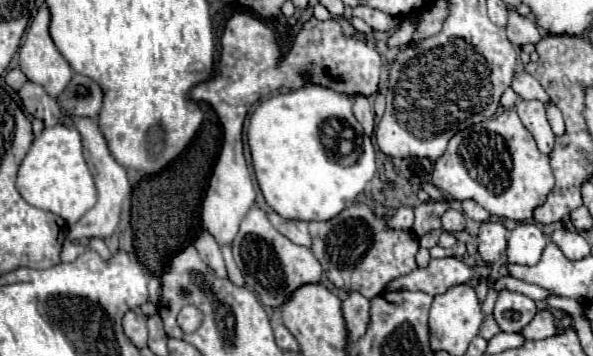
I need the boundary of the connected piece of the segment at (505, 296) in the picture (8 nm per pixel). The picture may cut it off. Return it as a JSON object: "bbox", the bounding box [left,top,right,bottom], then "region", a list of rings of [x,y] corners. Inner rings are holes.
{"bbox":[495,291,537,333],"region":[[[499,291],[495,301],[495,319],[507,333],[519,333],[537,313],[535,301],[513,291]]]}

